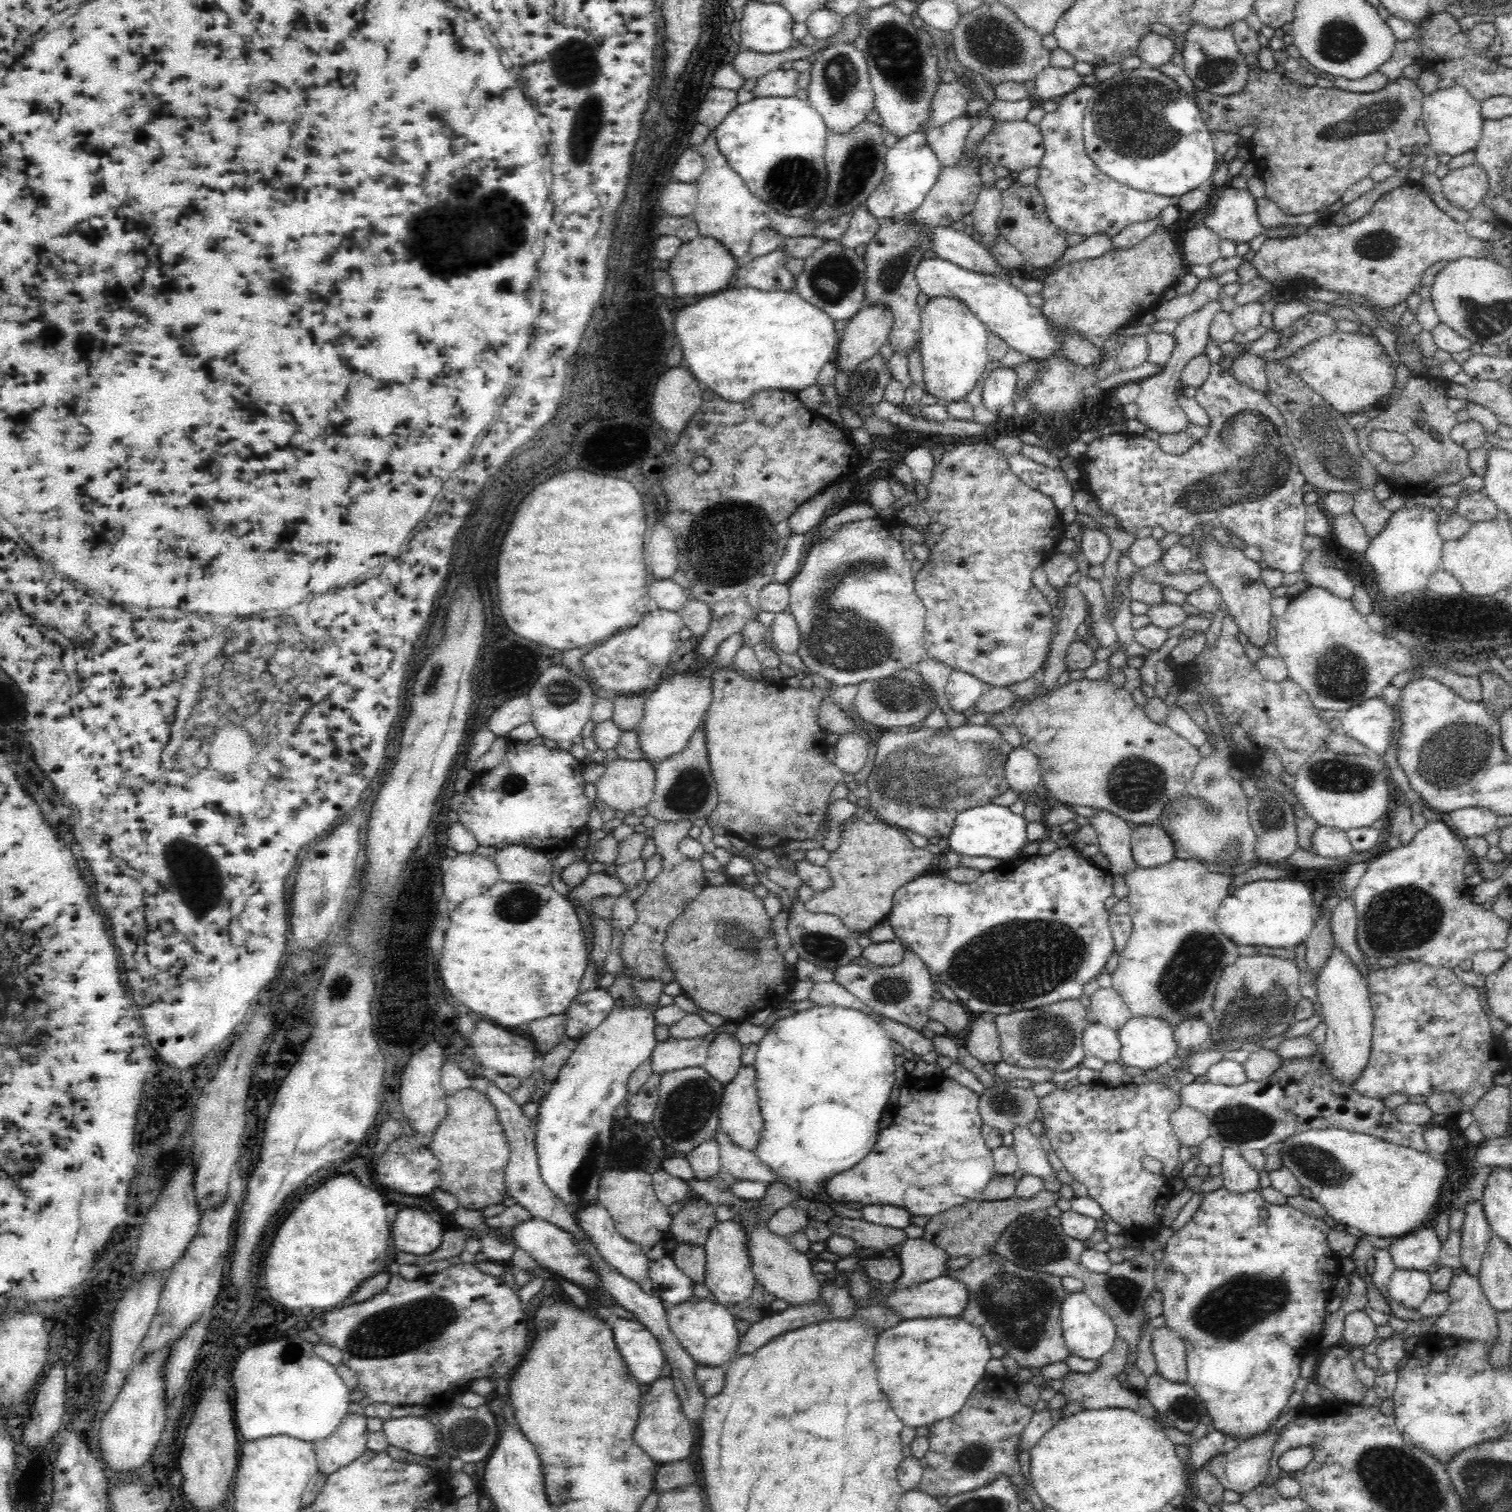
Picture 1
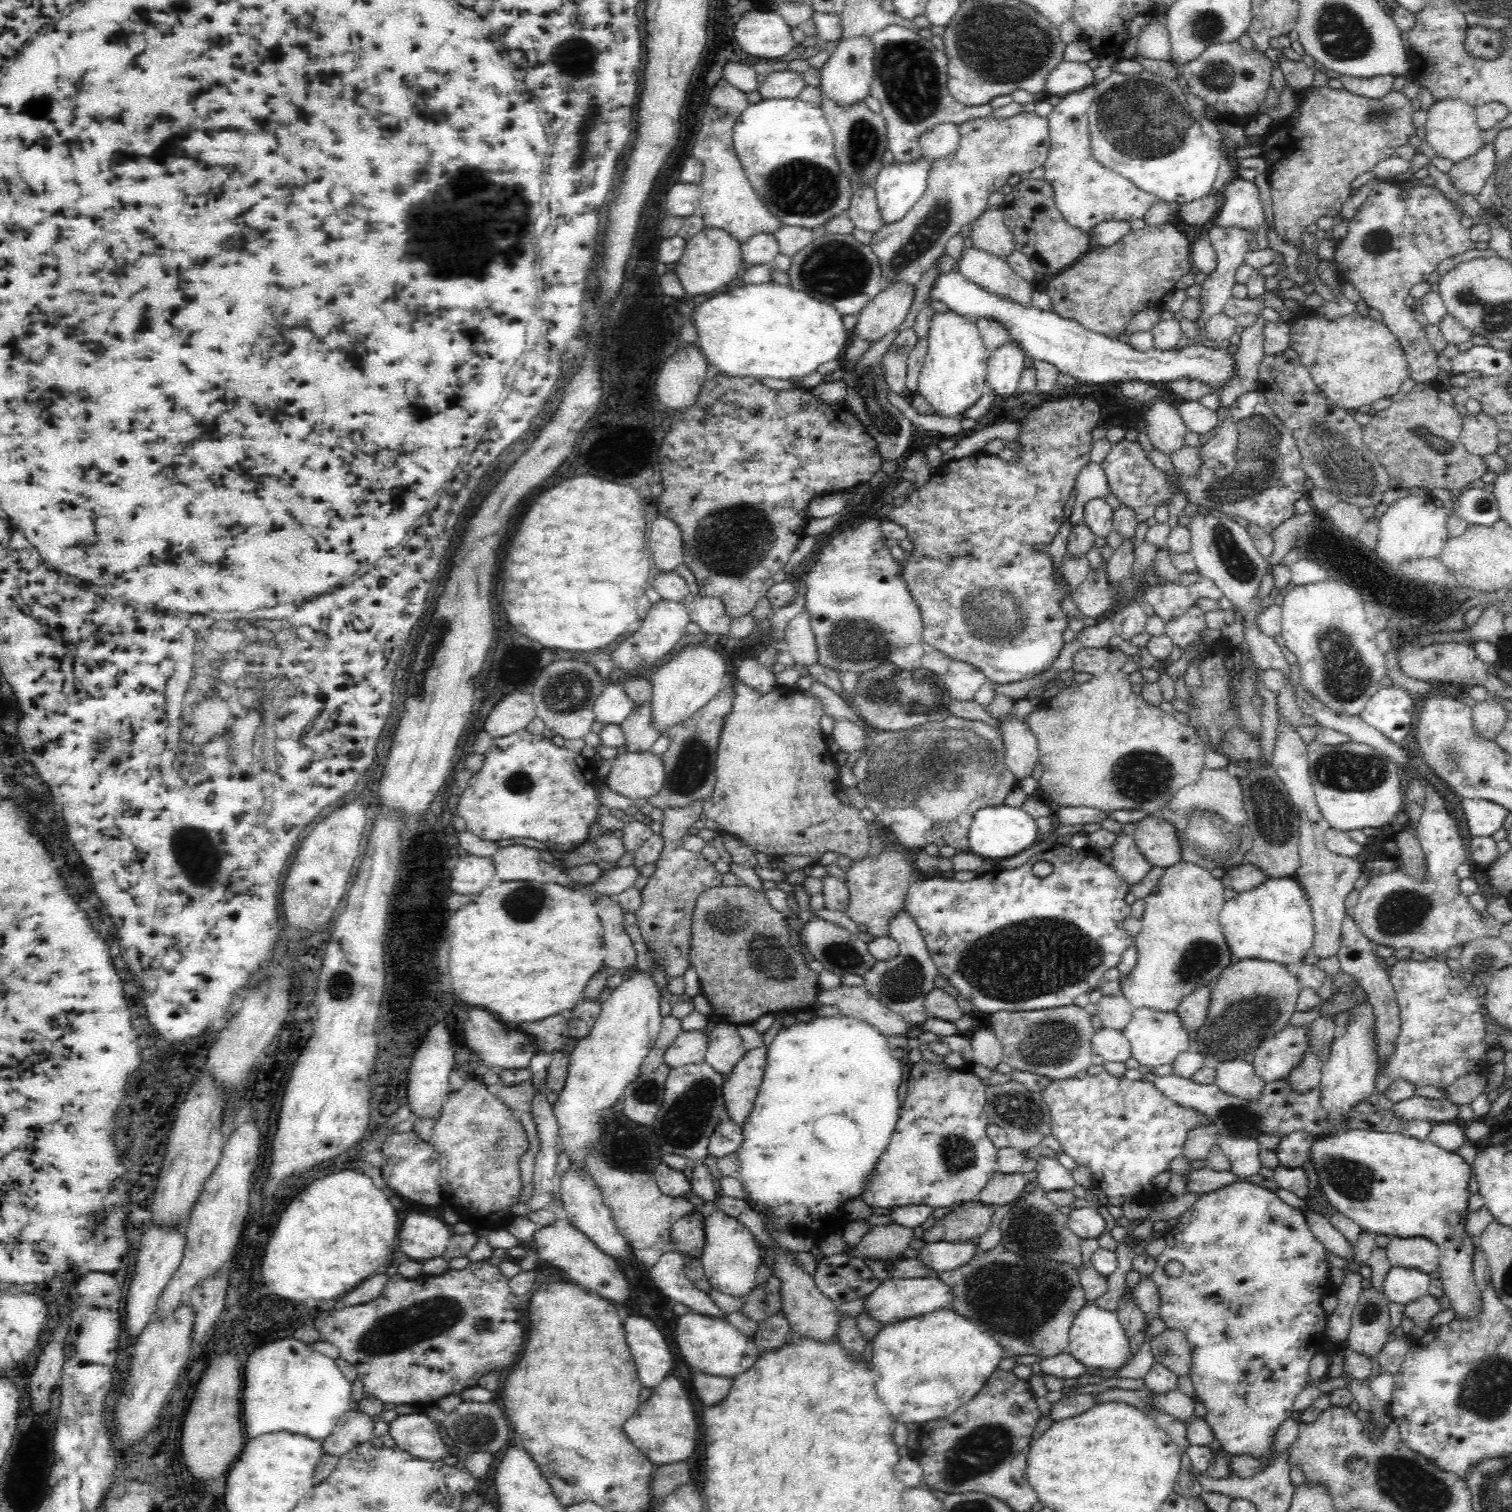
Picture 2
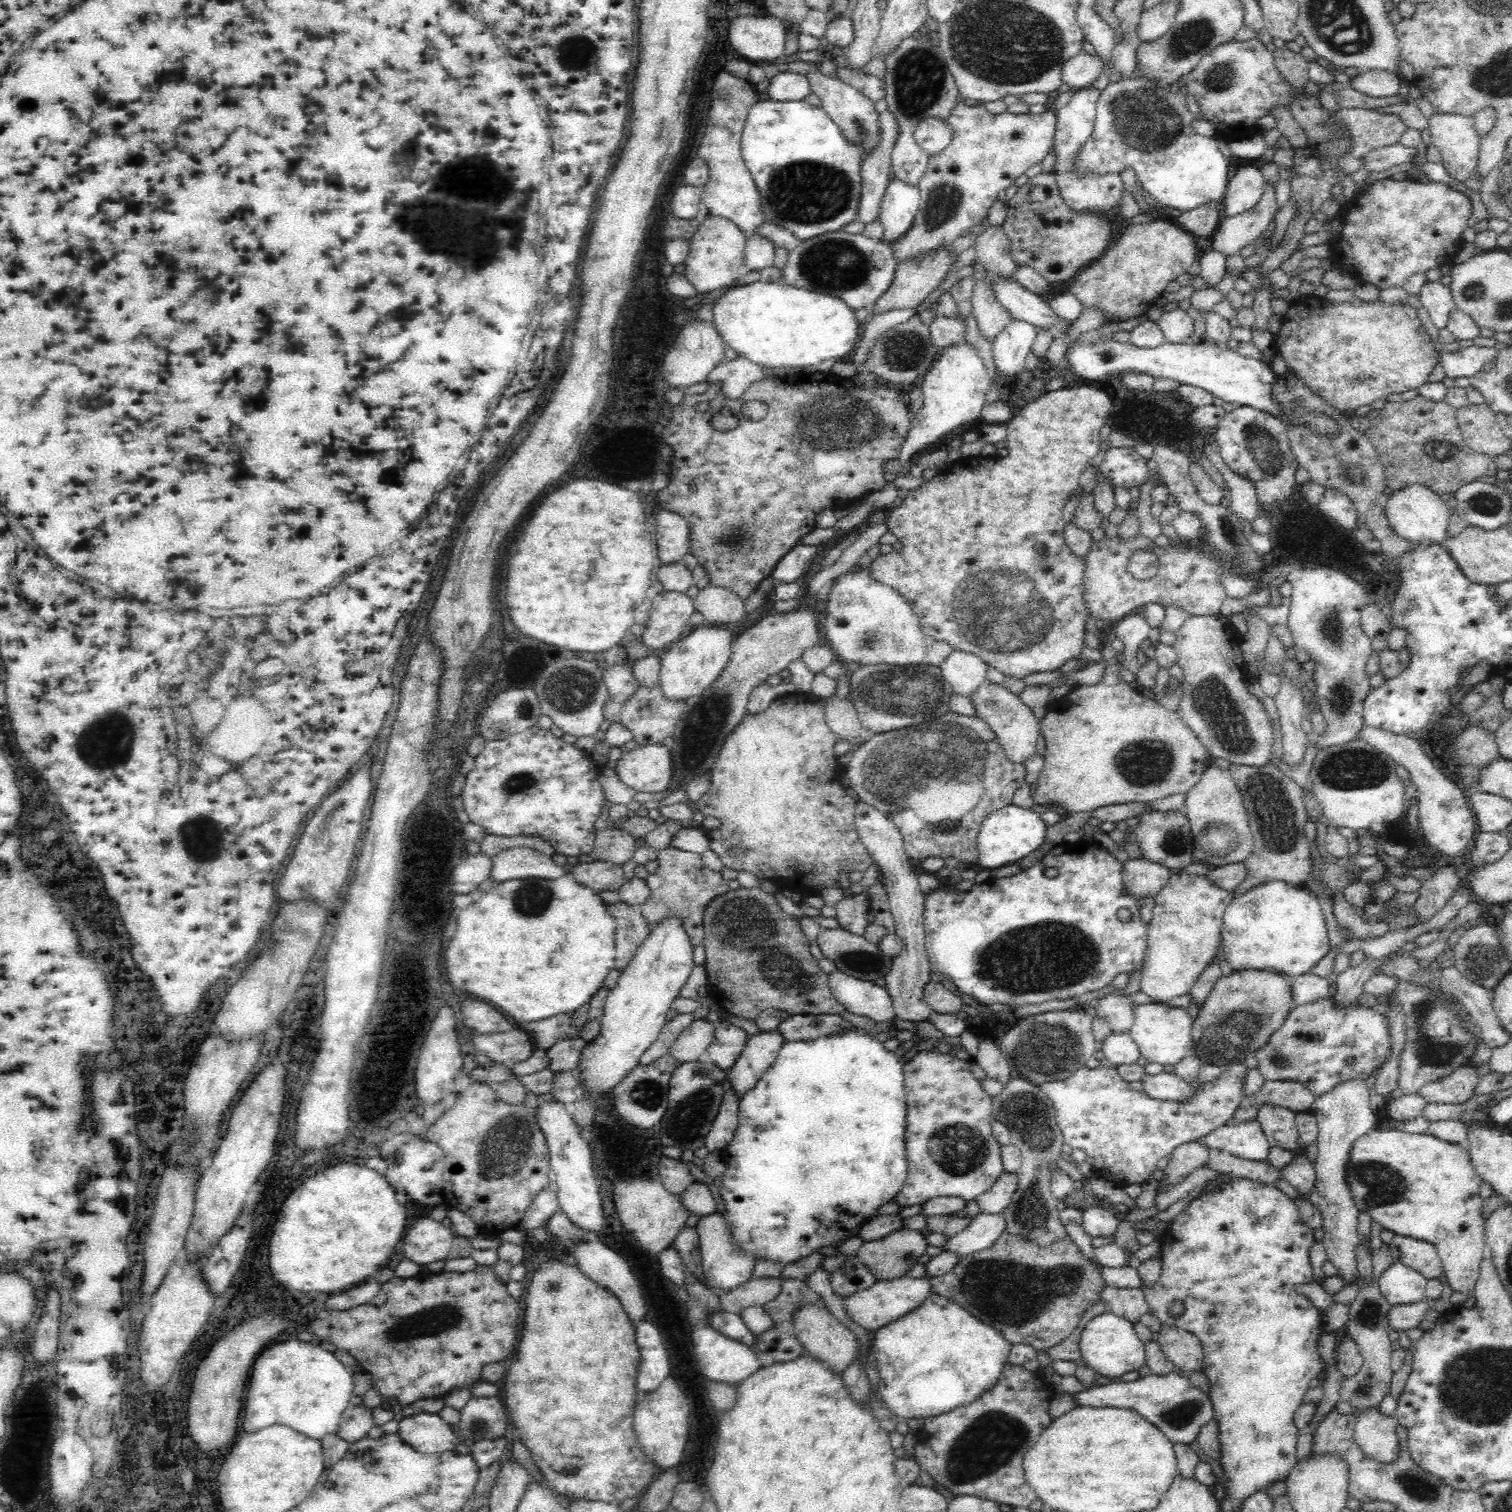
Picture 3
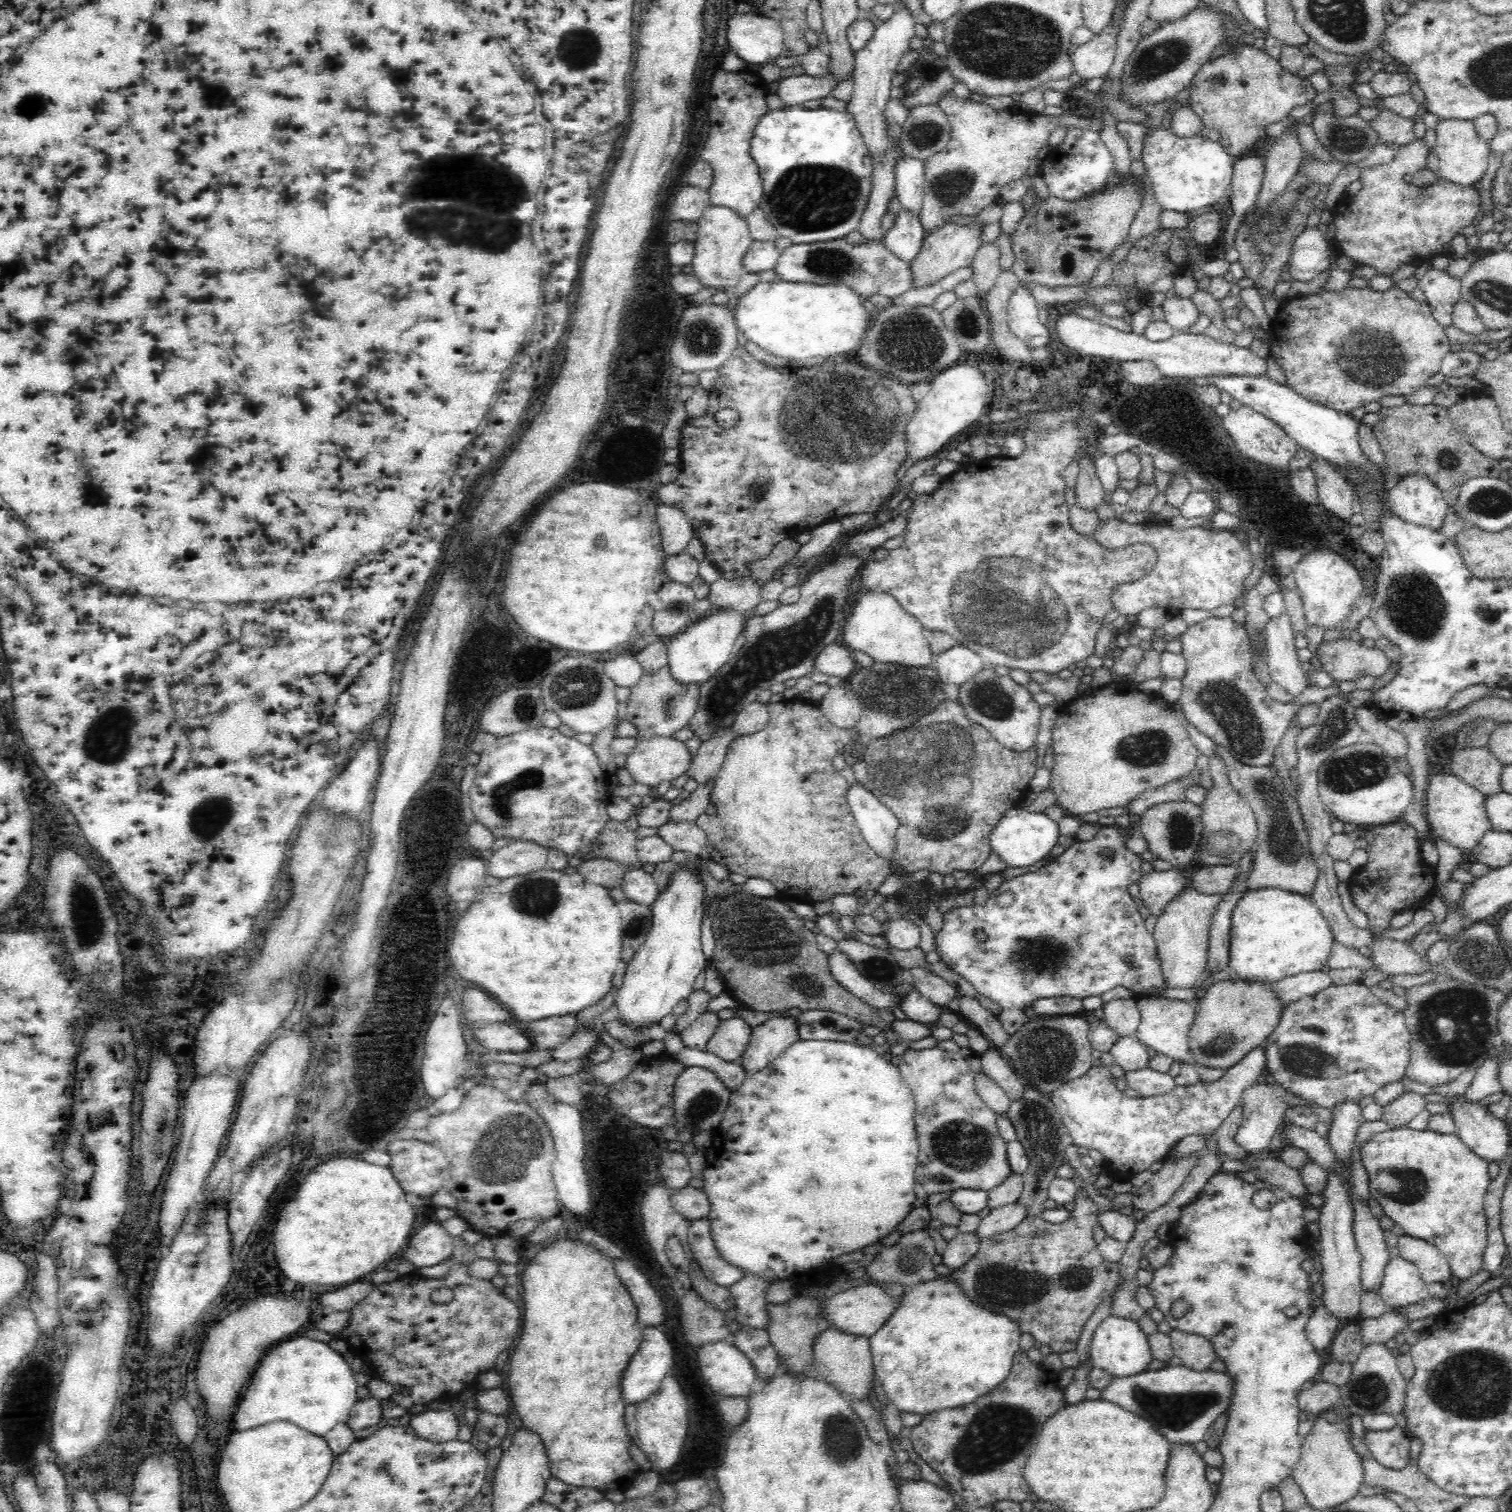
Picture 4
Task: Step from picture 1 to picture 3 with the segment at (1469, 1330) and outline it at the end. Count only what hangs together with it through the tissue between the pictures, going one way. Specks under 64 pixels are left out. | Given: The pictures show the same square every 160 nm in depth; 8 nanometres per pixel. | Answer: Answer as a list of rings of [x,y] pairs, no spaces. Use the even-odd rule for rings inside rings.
[[[1374,1128],[1352,1143],[1348,1164],[1344,1168],[1344,1183],[1350,1187],[1350,1195],[1358,1212],[1368,1213],[1373,1221],[1395,1235],[1432,1243],[1443,1262],[1443,1274],[1452,1292],[1472,1296],[1486,1243],[1485,1221],[1480,1215],[1483,1200],[1478,1189],[1482,1179],[1476,1175],[1467,1149],[1438,1140],[1428,1133],[1410,1134],[1396,1129]]]

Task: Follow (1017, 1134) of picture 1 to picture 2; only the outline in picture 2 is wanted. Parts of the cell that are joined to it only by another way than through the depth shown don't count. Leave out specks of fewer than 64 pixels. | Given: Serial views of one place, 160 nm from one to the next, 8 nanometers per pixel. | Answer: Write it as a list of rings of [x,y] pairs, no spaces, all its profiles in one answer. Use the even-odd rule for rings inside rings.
[[[1047,1155],[1036,1156],[1037,1172],[1036,1180],[1038,1186],[1044,1190],[1070,1191],[1075,1186],[1070,1171],[1064,1168],[1057,1158]]]

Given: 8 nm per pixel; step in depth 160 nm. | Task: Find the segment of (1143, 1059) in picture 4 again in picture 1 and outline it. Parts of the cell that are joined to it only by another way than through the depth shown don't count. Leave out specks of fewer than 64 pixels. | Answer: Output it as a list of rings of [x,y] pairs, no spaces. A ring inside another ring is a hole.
[[[1089,1023],[1082,1032],[1082,1042],[1087,1056],[1103,1061],[1116,1062],[1119,1059],[1120,1041],[1117,1031],[1100,1023]]]

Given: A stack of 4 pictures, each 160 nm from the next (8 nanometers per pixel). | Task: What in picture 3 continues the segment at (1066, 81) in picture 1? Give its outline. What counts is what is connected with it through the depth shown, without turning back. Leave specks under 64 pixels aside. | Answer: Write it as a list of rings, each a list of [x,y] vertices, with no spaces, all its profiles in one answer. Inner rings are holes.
[[[1082,51],[1064,62],[1062,72],[1060,72],[1060,81],[1072,90],[1083,89],[1092,86],[1101,72],[1101,58],[1094,58]]]

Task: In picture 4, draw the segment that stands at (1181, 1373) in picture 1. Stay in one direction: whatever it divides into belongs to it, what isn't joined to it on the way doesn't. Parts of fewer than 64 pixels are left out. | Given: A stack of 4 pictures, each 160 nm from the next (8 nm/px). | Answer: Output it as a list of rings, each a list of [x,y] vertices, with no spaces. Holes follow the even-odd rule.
[[[1172,1329],[1168,1332],[1168,1339],[1173,1356],[1180,1358],[1181,1364],[1192,1370],[1206,1371],[1216,1358],[1212,1343],[1204,1336]]]

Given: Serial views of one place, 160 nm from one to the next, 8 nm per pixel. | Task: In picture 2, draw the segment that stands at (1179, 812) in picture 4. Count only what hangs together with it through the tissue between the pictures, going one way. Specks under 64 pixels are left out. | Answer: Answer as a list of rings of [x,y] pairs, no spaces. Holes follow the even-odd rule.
[[[1156,815],[1135,823],[1133,839],[1152,867],[1168,867],[1180,862],[1180,843],[1172,823]]]

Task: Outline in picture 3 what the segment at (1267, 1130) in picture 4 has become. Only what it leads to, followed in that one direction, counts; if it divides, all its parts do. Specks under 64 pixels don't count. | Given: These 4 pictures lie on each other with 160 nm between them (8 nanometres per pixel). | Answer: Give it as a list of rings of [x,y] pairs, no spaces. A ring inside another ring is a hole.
[[[1232,1117],[1224,1126],[1212,1130],[1199,1141],[1210,1149],[1225,1150],[1241,1159],[1253,1161],[1264,1161],[1270,1149],[1256,1119],[1233,1125]]]

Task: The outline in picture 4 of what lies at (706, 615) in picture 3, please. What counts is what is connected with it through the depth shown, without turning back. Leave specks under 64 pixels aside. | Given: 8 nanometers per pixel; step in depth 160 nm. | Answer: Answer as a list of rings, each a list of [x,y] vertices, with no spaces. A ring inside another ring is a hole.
[[[751,575],[740,577],[740,580],[719,580],[710,584],[706,598],[710,602],[711,611],[724,609],[744,613],[752,610],[761,602],[762,587],[755,584]]]

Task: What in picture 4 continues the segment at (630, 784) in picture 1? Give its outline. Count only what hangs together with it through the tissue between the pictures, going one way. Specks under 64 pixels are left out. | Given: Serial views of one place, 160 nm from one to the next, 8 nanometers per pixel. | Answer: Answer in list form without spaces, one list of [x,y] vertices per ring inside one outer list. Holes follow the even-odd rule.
[[[654,736],[637,740],[636,748],[627,754],[625,768],[634,783],[652,788],[682,776],[690,764],[690,754],[684,743],[672,737]]]

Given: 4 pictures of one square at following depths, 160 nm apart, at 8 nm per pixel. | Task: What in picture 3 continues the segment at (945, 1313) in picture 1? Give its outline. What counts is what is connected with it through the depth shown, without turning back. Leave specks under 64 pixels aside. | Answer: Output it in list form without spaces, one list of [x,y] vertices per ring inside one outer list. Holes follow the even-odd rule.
[[[898,1277],[894,1279],[878,1279],[870,1288],[859,1290],[843,1301],[848,1316],[866,1330],[878,1330],[885,1327],[908,1312],[918,1308],[934,1293],[928,1277]]]

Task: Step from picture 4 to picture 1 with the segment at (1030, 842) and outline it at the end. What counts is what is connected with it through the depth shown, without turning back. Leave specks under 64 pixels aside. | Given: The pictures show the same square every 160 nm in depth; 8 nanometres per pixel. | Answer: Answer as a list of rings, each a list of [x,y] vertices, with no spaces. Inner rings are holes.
[[[988,803],[959,812],[948,832],[947,850],[964,856],[988,856],[1000,861],[1012,860],[1023,850],[1027,820],[1012,813],[1008,807]]]

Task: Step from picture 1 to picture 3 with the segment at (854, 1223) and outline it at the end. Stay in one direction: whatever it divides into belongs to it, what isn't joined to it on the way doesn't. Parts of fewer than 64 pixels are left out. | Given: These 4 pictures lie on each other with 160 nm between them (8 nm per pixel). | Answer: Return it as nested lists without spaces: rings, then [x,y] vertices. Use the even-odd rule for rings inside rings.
[[[900,1228],[879,1239],[866,1241],[856,1255],[878,1279],[904,1277],[918,1256],[926,1250],[925,1234]]]

